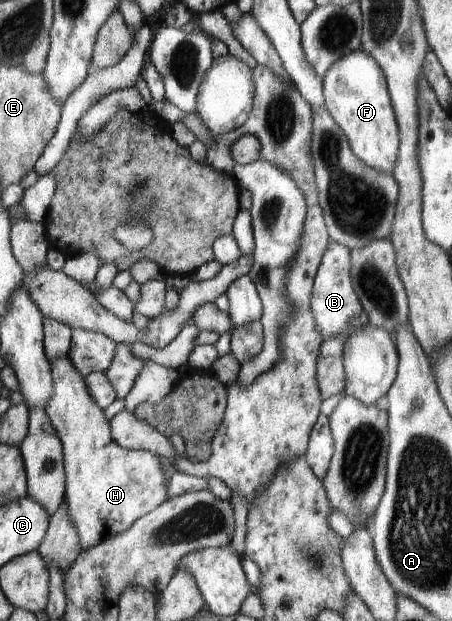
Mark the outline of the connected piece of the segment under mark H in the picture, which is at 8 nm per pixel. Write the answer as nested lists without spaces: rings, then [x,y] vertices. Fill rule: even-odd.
[[[58,356],[49,364],[54,392],[45,411],[62,444],[68,516],[78,530],[83,551],[126,532],[138,518],[168,499],[168,488],[158,456],[128,450],[114,442],[110,421],[90,398],[84,377],[78,374],[68,357]]]

